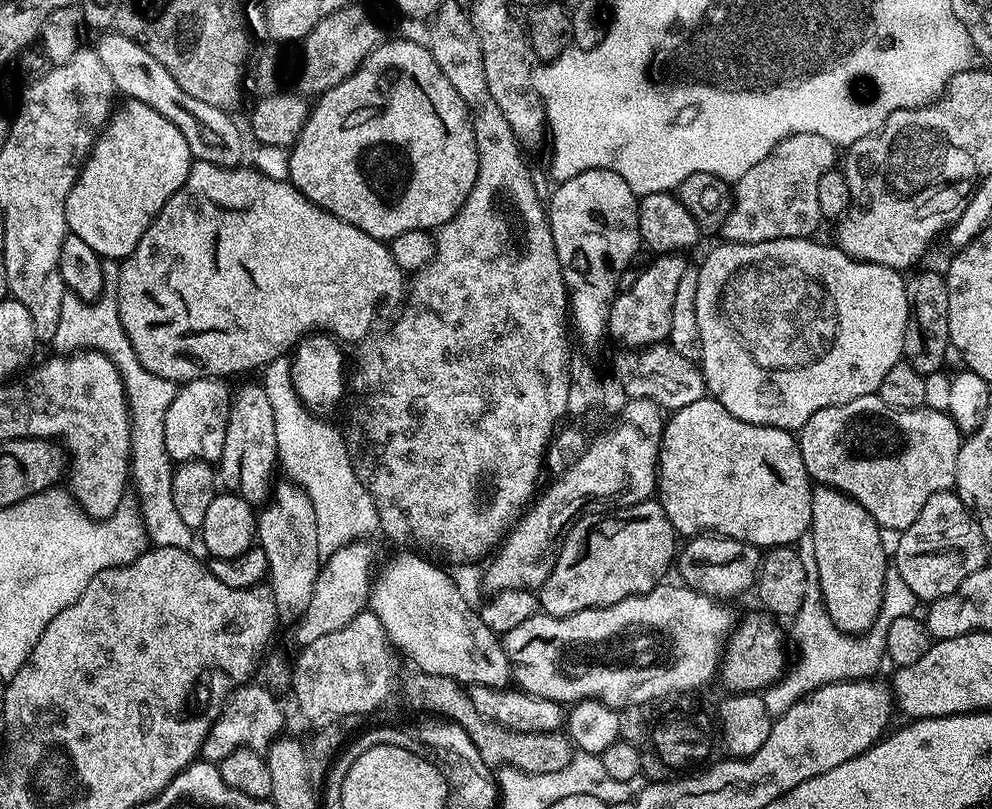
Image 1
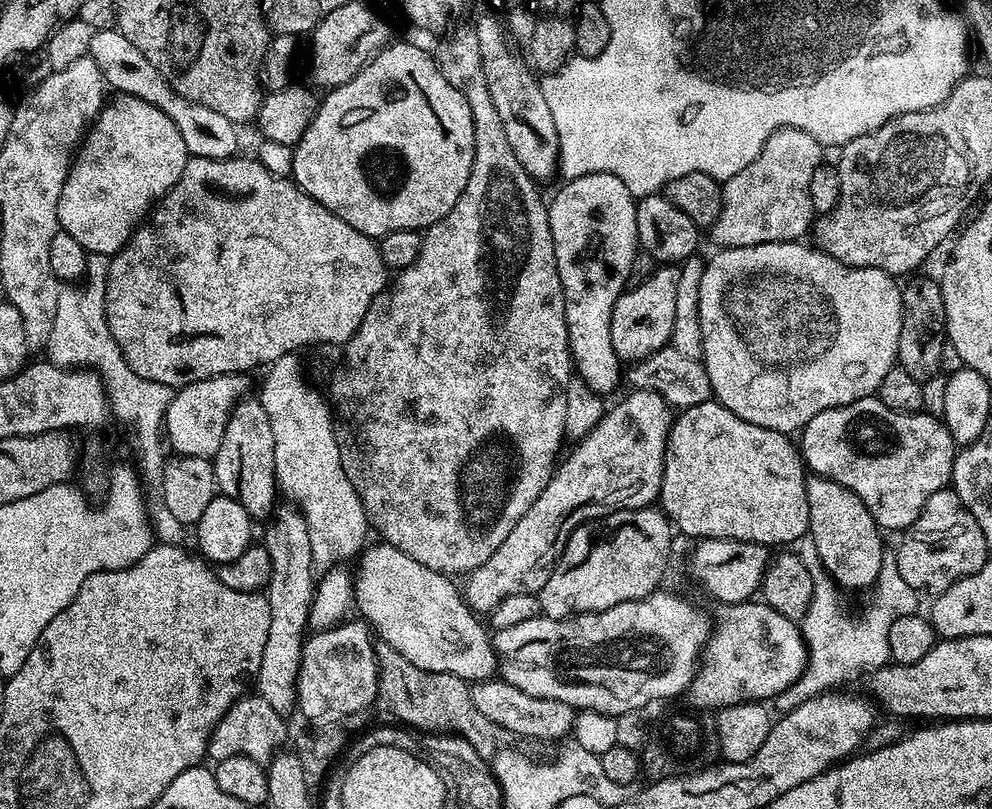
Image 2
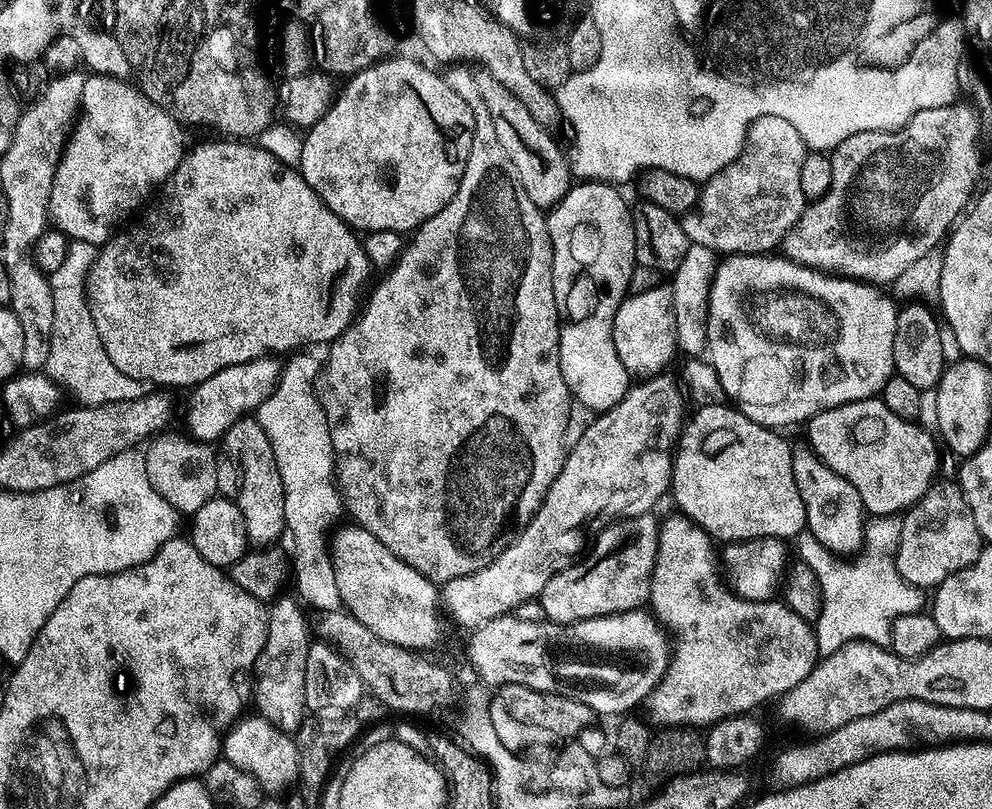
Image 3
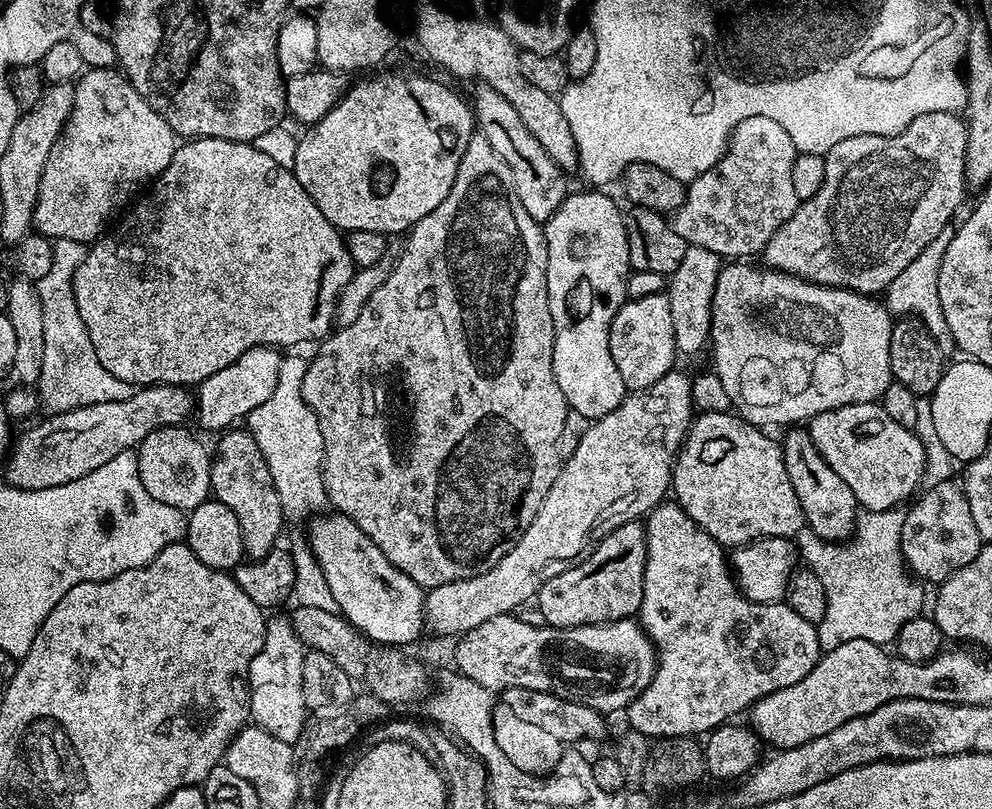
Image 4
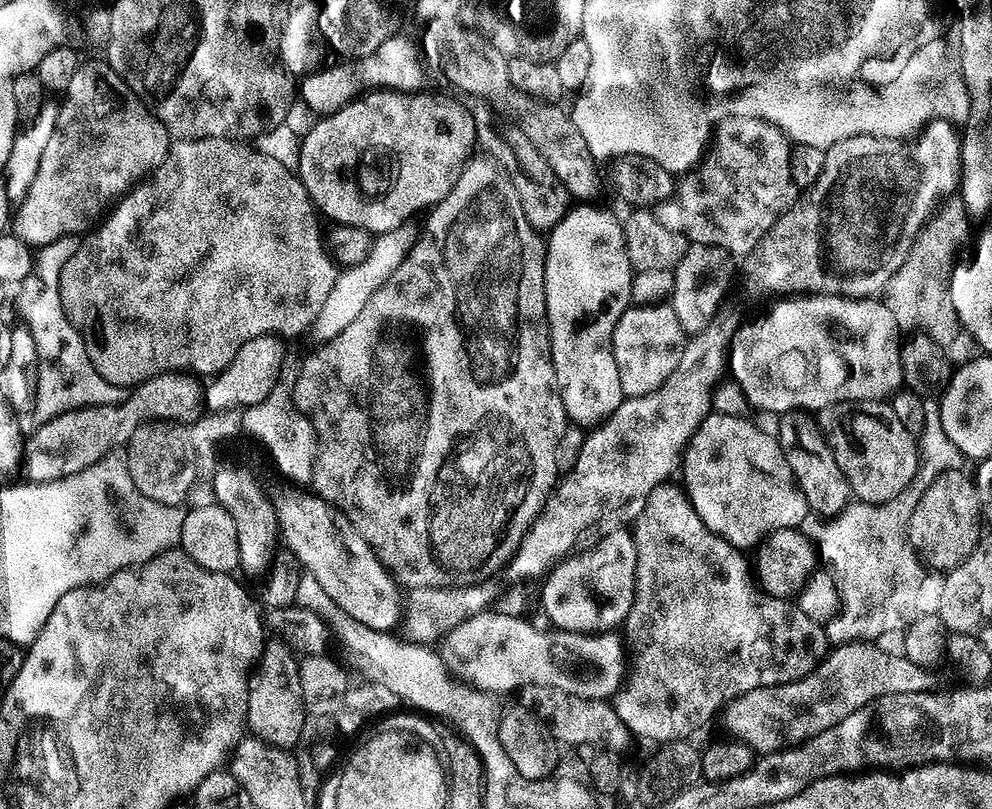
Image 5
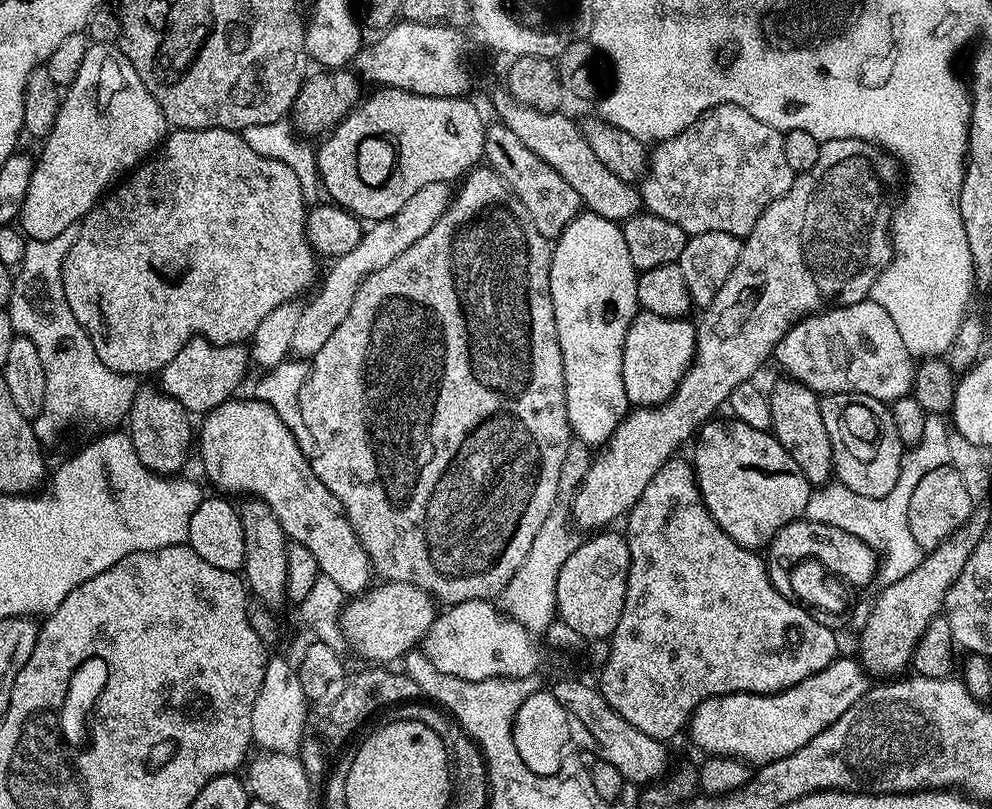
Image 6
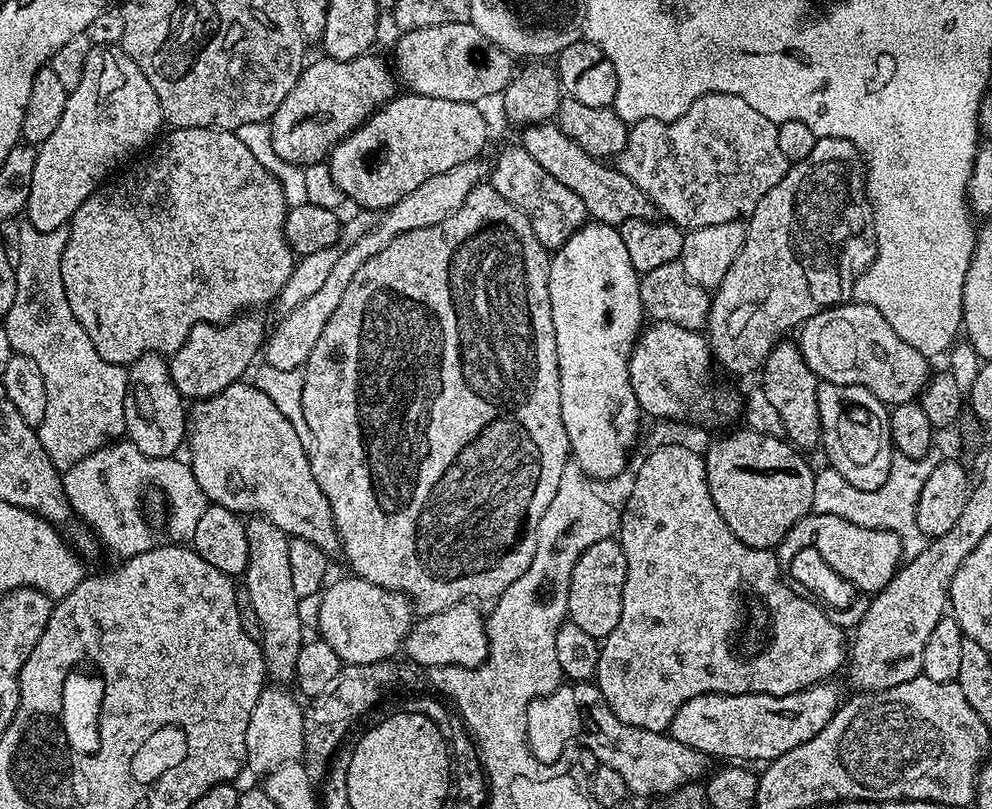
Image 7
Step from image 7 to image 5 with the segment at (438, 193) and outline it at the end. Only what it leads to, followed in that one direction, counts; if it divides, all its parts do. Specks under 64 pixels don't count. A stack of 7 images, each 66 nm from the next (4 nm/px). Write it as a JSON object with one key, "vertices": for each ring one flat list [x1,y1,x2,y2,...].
{"vertices":[[407,222,389,232,379,233,373,239,366,258,362,258,357,264,347,265,343,270,337,271,336,281,330,294,322,302,322,308,318,310,310,327,310,336,312,334,316,342,333,340,338,334,342,334,342,330,346,330,346,326,350,326,350,322,358,316,362,306,370,300,370,294,374,294,374,290,378,286,382,286,382,282,386,282,386,278,390,278,390,274,394,270,398,270,398,266,402,266,406,254,414,246,418,235,417,225,413,224]]}

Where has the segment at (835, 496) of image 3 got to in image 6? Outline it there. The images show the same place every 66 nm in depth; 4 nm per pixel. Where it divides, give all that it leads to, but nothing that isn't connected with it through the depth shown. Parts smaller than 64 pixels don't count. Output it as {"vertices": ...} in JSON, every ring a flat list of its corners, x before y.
{"vertices":[[784,378,768,396,768,405,772,411,770,431,784,447,786,454,798,462,798,470,806,474,809,484,813,486,823,486,834,476,830,434,826,434,826,422,822,422,820,402,821,397,817,393,791,378]]}

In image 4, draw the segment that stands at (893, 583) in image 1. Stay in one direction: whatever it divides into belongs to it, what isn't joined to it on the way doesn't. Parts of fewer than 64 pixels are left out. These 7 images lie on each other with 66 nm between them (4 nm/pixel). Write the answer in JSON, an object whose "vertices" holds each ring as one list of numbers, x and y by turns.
{"vertices":[[897,506,857,515,854,521,856,541,849,548,830,549,828,556,820,548,808,548,805,552,803,549,803,559,805,556,809,560,807,563,823,580,825,616,818,631,824,652,851,640,891,645,901,625,925,611,921,585,910,575,900,553,904,513,905,509]]}

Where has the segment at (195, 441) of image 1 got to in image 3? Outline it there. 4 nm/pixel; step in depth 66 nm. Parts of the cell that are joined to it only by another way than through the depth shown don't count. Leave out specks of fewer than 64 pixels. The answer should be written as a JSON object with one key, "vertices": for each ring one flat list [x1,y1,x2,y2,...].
{"vertices":[[266,355,250,362,242,362,238,366,226,366,226,370,218,370,218,374,206,378,206,382,191,389,188,413,184,416,188,423,187,435,201,442,219,441,226,434,226,430,234,426,234,422,255,413,260,404,270,398,280,380,281,371,281,361]]}

